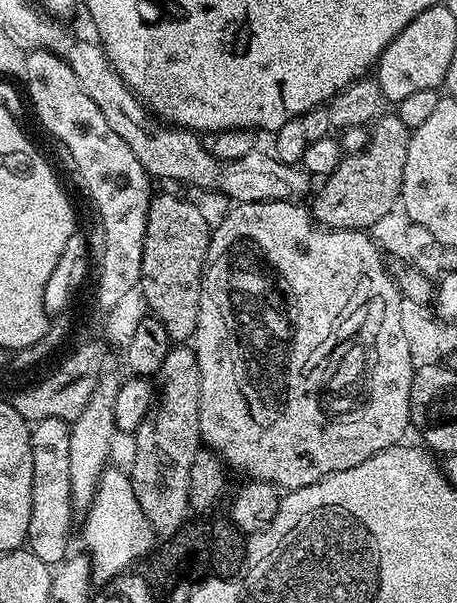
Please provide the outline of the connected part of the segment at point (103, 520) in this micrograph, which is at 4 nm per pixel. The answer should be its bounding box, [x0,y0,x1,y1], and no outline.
[81,465,154,585]

